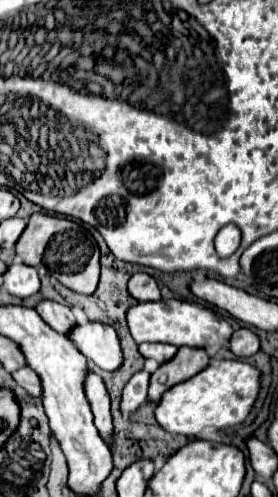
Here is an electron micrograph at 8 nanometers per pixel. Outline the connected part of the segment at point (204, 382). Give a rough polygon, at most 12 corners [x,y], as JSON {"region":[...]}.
{"region":[[223,359],[155,407],[173,435],[241,425],[261,371]]}

